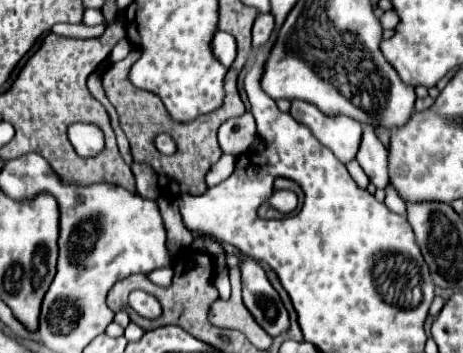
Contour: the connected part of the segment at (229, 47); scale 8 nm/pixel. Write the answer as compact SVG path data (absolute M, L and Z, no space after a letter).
M217 31L215 39L213 39L213 53L217 53L217 57L221 59L221 63L225 63L225 67L229 67L235 61L235 53L237 53L237 43L229 33Z

